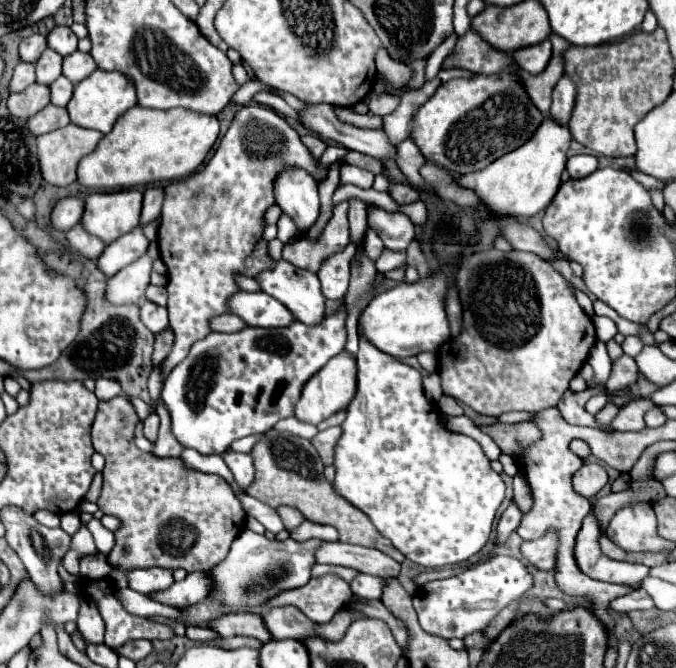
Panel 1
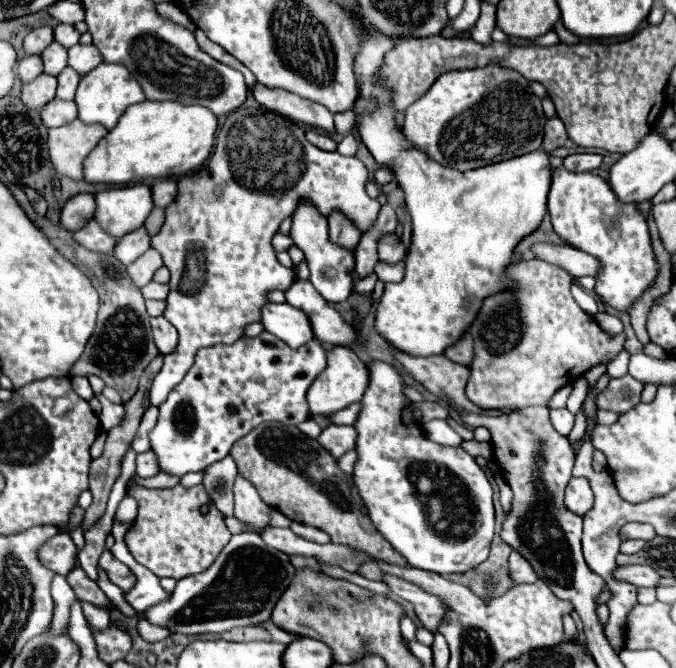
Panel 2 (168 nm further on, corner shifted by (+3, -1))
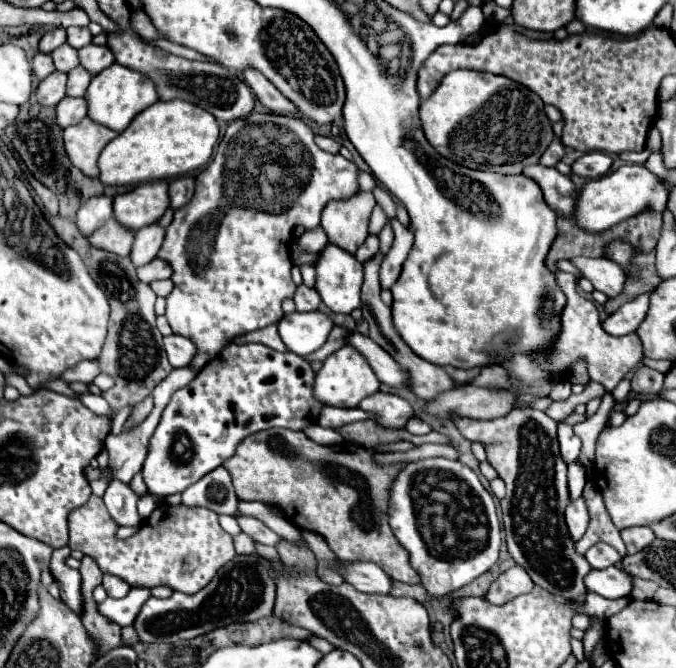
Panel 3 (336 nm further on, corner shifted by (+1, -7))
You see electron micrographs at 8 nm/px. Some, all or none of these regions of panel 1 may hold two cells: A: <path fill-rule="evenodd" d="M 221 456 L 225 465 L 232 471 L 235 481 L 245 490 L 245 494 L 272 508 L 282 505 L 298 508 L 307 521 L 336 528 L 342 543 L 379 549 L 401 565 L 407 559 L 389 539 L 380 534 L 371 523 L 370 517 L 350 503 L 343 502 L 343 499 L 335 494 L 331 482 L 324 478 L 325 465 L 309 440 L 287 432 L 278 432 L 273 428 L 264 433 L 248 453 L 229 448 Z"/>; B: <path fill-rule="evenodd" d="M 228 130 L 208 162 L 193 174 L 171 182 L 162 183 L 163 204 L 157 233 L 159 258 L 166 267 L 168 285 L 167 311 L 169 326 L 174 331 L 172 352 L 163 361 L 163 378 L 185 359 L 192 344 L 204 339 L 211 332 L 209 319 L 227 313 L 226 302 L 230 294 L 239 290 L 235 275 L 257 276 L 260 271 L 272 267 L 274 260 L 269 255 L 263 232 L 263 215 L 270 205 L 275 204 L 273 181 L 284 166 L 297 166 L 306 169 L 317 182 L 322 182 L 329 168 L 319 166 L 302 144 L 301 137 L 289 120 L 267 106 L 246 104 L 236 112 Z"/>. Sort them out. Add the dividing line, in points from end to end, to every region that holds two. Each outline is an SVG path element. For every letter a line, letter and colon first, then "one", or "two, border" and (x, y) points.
A: two, border (249, 452), (254, 476), (247, 490)
B: one

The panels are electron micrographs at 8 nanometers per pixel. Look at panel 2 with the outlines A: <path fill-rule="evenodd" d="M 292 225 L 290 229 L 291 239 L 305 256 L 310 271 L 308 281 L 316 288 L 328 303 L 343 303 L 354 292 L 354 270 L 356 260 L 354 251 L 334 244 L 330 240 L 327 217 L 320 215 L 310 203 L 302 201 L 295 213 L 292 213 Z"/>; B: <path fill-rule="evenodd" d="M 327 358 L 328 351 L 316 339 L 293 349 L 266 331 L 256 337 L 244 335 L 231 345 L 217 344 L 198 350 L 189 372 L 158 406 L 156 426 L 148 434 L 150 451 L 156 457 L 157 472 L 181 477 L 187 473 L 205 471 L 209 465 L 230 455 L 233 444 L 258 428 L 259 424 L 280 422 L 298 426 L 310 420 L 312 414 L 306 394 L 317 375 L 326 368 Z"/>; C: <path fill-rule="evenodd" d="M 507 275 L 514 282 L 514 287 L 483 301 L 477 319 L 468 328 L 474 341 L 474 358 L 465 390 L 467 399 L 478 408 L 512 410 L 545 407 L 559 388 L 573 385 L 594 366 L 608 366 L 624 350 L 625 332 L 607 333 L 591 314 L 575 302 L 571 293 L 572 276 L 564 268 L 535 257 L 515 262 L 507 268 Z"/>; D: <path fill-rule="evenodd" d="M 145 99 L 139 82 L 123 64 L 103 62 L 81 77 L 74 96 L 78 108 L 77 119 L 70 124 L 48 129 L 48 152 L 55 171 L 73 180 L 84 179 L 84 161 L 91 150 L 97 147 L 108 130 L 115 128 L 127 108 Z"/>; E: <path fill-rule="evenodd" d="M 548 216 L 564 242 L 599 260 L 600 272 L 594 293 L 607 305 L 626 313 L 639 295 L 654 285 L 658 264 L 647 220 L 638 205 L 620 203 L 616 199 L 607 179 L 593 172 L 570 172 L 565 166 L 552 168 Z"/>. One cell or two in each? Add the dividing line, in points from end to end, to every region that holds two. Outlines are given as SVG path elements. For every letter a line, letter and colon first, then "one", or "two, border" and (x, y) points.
A: one
B: one
C: one
D: two, border (78, 117), (87, 123), (100, 123), (107, 130)
E: one

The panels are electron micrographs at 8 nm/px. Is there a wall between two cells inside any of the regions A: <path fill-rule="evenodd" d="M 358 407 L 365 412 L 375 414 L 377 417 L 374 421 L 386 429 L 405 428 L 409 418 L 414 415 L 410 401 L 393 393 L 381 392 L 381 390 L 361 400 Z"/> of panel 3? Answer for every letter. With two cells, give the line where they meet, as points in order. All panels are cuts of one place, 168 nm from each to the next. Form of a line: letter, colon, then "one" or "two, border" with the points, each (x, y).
A: one

